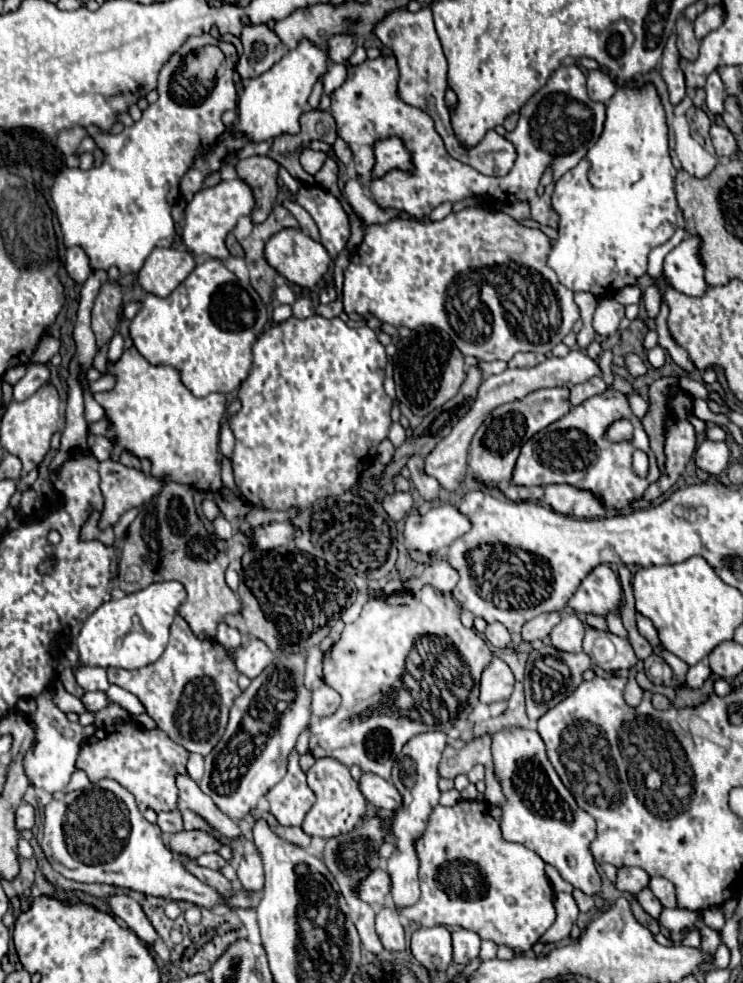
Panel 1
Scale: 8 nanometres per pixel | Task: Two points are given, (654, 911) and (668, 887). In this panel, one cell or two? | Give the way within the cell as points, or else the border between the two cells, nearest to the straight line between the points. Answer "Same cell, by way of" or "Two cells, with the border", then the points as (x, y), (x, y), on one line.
Two cells, with the border (649, 887), (664, 908)

